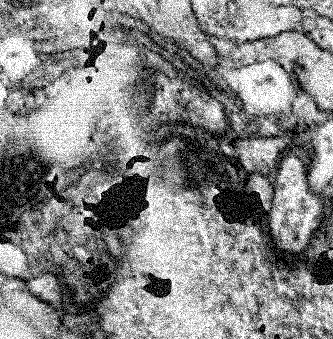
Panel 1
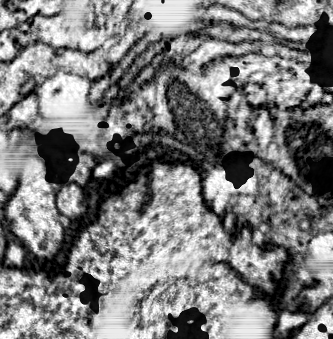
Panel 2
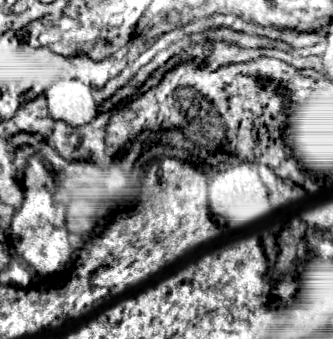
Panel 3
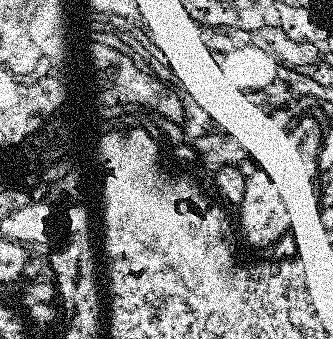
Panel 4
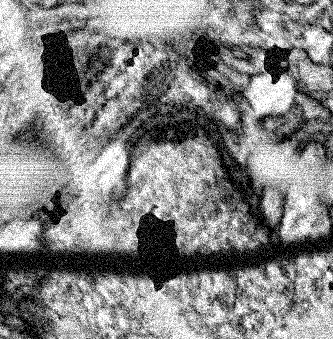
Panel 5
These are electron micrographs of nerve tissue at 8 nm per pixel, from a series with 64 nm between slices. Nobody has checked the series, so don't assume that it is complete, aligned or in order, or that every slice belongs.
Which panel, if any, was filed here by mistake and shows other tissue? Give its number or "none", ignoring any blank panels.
none

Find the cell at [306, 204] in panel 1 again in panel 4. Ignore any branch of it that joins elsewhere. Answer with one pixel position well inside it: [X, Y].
[271, 210]

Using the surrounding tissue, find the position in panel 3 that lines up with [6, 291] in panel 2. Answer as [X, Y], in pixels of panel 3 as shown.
[8, 315]

